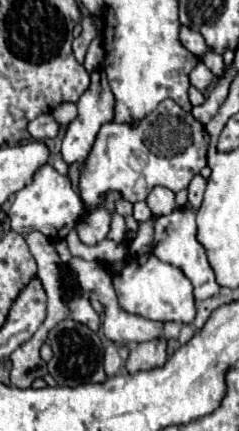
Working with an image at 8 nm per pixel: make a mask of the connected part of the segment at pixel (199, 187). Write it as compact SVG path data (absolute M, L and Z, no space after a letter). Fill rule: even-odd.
M195 175L193 181L189 183L189 205L197 211L201 207L201 201L203 201L203 193L205 193L205 179L201 175Z

